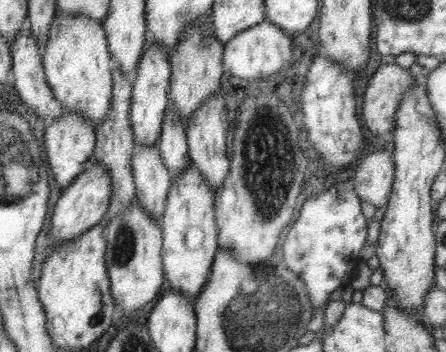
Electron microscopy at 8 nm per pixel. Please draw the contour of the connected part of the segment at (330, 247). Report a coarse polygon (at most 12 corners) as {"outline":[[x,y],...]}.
{"outline":[[350,181],[304,202],[284,264],[313,309],[360,262],[368,222]]}

